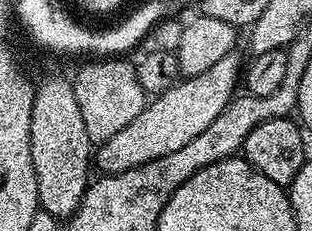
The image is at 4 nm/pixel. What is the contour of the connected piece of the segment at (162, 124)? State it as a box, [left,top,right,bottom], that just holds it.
[96,50,244,175]

